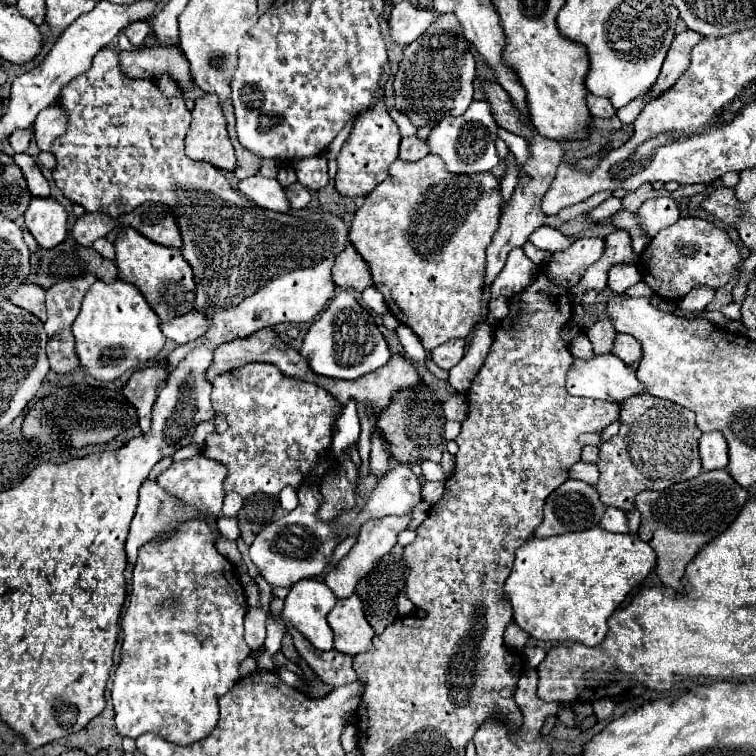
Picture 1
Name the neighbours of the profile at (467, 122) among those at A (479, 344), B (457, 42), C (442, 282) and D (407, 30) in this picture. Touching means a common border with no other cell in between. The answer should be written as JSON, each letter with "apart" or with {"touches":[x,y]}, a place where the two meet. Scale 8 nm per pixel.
{"A":"apart","B":{"touches":[453,116]},"C":{"touches":[455,172]},"D":"apart"}

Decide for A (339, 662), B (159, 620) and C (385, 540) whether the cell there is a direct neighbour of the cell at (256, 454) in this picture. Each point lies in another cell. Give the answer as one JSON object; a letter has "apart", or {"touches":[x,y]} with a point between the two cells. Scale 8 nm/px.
{"A":"apart","B":{"touches":[223,463]},"C":"apart"}

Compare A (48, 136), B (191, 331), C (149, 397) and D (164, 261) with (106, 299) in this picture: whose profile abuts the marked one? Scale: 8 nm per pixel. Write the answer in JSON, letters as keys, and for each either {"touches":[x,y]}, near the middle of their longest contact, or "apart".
{"A":"apart","B":{"touches":[162,331]},"C":{"touches":[146,364]},"D":{"touches":[143,297]}}

